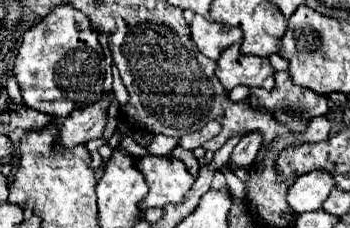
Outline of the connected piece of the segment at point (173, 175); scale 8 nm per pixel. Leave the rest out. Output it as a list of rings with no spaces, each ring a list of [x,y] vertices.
[[[146,155],[140,157],[138,165],[150,187],[148,195],[141,202],[143,209],[164,207],[166,203],[182,203],[182,199],[194,185],[194,177],[188,173],[186,165],[180,159]]]

